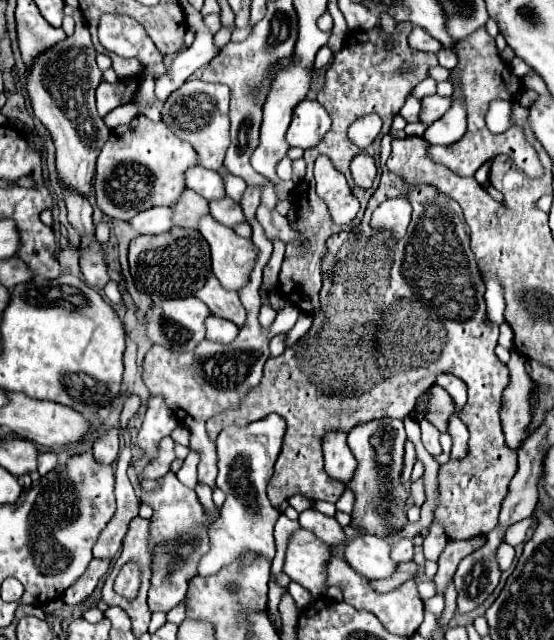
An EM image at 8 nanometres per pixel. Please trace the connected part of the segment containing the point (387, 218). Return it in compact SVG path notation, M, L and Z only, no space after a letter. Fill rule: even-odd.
M395 197L395 199L389 199L389 201L381 203L375 209L371 225L375 229L389 231L397 239L397 237L405 236L409 221L411 221L411 205L409 205L409 201L403 199L403 197Z

